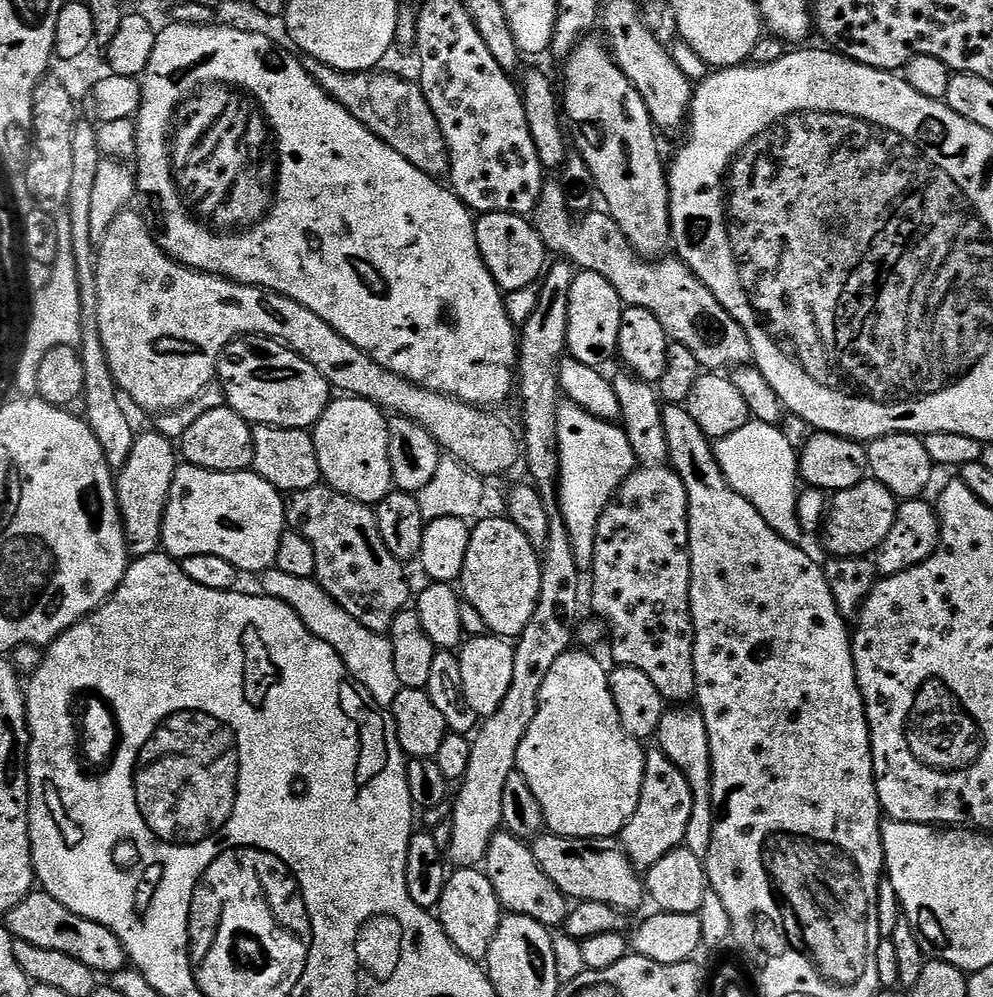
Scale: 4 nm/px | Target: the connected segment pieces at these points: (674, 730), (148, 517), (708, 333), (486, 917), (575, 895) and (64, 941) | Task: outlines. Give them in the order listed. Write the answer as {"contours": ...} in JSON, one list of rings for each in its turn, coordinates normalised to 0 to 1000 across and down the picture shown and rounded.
{"contours":[[[[681,708],[672,711],[664,725],[660,737],[664,753],[671,756],[679,768],[683,768],[691,777],[695,786],[696,799],[699,807],[696,809],[695,823],[691,830],[689,849],[700,860],[709,862],[714,857],[715,843],[718,840],[718,786],[717,786],[717,757],[715,756],[714,733],[711,732],[709,718],[699,708]]],[[[146,431],[138,436],[135,451],[127,467],[120,472],[117,482],[117,497],[121,501],[121,518],[125,521],[129,553],[134,559],[150,558],[162,553],[161,541],[165,517],[178,468],[179,449],[172,440],[156,431]]],[[[549,184],[544,196],[544,203],[538,214],[538,228],[553,254],[561,253],[564,256],[561,258],[567,259],[581,270],[606,275],[606,279],[610,279],[614,283],[614,287],[618,287],[618,291],[622,291],[625,305],[634,309],[655,311],[659,315],[659,319],[663,319],[663,323],[667,323],[667,331],[671,331],[674,342],[691,347],[691,351],[695,351],[695,355],[699,355],[699,359],[703,359],[706,370],[733,371],[729,369],[734,369],[737,371],[758,364],[757,348],[749,333],[749,328],[731,312],[727,303],[723,303],[723,299],[703,280],[688,261],[669,259],[664,263],[654,263],[636,248],[630,235],[626,235],[626,231],[620,226],[619,219],[613,217],[611,212],[597,211],[587,219],[581,220],[584,221],[581,225],[576,221],[579,221],[578,214],[572,209],[567,184]]],[[[482,870],[459,871],[448,882],[445,901],[441,908],[441,922],[449,933],[449,941],[457,945],[470,963],[490,964],[493,945],[497,945],[497,937],[502,937],[502,929],[506,922],[504,902],[493,889],[493,881]]],[[[548,835],[538,842],[534,850],[547,876],[573,902],[610,905],[632,917],[642,912],[649,903],[651,905],[650,886],[619,842],[574,842]]],[[[43,893],[29,895],[26,902],[18,905],[18,909],[14,909],[14,913],[3,920],[2,927],[13,943],[30,945],[30,949],[42,949],[42,953],[58,953],[59,956],[83,965],[83,969],[91,969],[98,977],[122,975],[130,966],[123,945],[111,932],[66,913],[62,905]]]]}

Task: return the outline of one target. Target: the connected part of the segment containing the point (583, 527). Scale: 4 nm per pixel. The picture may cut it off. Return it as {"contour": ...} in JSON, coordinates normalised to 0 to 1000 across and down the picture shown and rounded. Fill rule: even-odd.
{"contour":[[[575,403],[565,404],[560,413],[560,426],[562,427],[561,450],[564,454],[564,484],[562,486],[562,514],[568,519],[568,527],[576,541],[580,563],[585,571],[595,571],[598,560],[598,544],[604,518],[608,509],[620,495],[620,490],[627,485],[628,480],[639,473],[642,462],[638,451],[632,442],[632,434],[623,424],[603,421],[586,411],[581,405]]]}

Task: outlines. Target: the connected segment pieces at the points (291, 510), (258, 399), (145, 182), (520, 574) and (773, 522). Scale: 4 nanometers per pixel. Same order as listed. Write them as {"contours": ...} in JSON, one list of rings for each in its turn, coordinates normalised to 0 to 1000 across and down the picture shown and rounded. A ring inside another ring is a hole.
{"contours":[[[[319,487],[312,491],[304,491],[303,493],[293,494],[288,502],[288,522],[297,533],[304,535],[308,540],[308,544],[312,544],[312,548],[316,548],[316,560],[318,564],[317,583],[322,587],[324,592],[338,602],[340,608],[344,612],[348,612],[352,619],[360,621],[370,632],[382,634],[386,636],[394,635],[395,625],[401,616],[408,613],[413,606],[413,598],[411,602],[411,578],[407,575],[408,567],[397,560],[397,556],[393,556],[393,552],[389,552],[389,544],[385,544],[385,536],[381,532],[381,524],[379,523],[378,513],[370,506],[363,506],[359,502],[348,499],[344,495],[340,495],[335,489],[329,487]]],[[[239,339],[226,350],[220,370],[220,384],[227,391],[227,399],[229,408],[235,409],[245,421],[249,421],[251,425],[257,427],[259,425],[267,425],[273,429],[304,429],[307,431],[313,430],[324,419],[324,415],[329,411],[332,402],[335,400],[336,393],[332,388],[329,379],[322,374],[318,368],[310,361],[306,361],[299,353],[295,353],[289,345],[273,339]]],[[[173,22],[173,23],[170,23],[170,25],[171,25],[171,26],[170,26],[170,28],[165,28],[165,29],[164,29],[164,28],[163,28],[163,27],[162,27],[162,28],[161,28],[161,29],[160,29],[160,31],[158,31],[158,33],[157,33],[157,41],[156,41],[156,42],[155,42],[155,50],[154,50],[154,54],[153,54],[153,56],[151,56],[151,60],[150,60],[150,64],[149,64],[149,65],[148,65],[148,66],[147,66],[147,68],[146,68],[146,70],[145,70],[145,73],[144,73],[144,75],[142,75],[142,76],[141,76],[141,77],[140,77],[140,81],[141,81],[141,108],[140,108],[140,109],[139,109],[139,110],[138,110],[138,112],[137,112],[137,114],[136,114],[136,117],[135,117],[135,123],[136,123],[136,125],[137,125],[137,159],[136,159],[136,161],[135,161],[135,172],[136,172],[136,175],[137,175],[137,187],[138,187],[138,190],[139,190],[139,193],[140,193],[140,196],[141,196],[141,197],[142,197],[142,198],[144,198],[144,197],[149,197],[149,205],[150,205],[150,207],[151,207],[151,208],[153,208],[153,209],[154,209],[154,211],[155,211],[155,212],[157,212],[157,213],[153,213],[153,214],[151,214],[151,215],[150,215],[150,214],[148,214],[148,217],[147,217],[147,220],[148,220],[148,222],[149,222],[149,224],[150,224],[150,226],[151,226],[151,228],[152,228],[152,230],[153,230],[153,232],[154,232],[154,234],[155,234],[155,236],[156,236],[156,238],[157,238],[157,242],[158,242],[158,243],[159,243],[159,247],[160,247],[160,248],[161,248],[161,249],[162,249],[162,251],[163,251],[163,252],[165,252],[165,253],[168,253],[168,254],[169,254],[169,256],[170,256],[170,257],[172,257],[172,258],[173,258],[173,260],[175,260],[175,261],[177,261],[177,262],[179,262],[179,264],[181,264],[181,265],[185,265],[185,266],[187,266],[187,267],[188,267],[188,268],[189,268],[189,269],[195,269],[195,270],[197,270],[197,272],[198,272],[198,273],[209,273],[209,274],[211,274],[211,275],[212,275],[212,277],[227,277],[227,279],[229,279],[229,280],[230,280],[230,281],[234,281],[234,282],[236,282],[236,283],[237,283],[237,285],[255,285],[255,286],[256,286],[256,287],[257,287],[257,289],[269,289],[269,290],[270,290],[270,292],[271,292],[271,293],[278,293],[278,294],[280,294],[280,295],[281,295],[281,297],[290,297],[290,298],[292,298],[292,300],[293,300],[293,301],[299,301],[299,303],[301,303],[301,305],[303,305],[303,306],[304,306],[304,307],[308,307],[308,308],[309,308],[309,309],[311,309],[311,310],[312,310],[312,312],[314,312],[314,313],[315,313],[315,314],[316,314],[316,315],[320,315],[320,319],[324,319],[324,320],[325,320],[325,321],[327,321],[327,323],[329,323],[329,324],[330,324],[330,325],[331,325],[331,326],[332,326],[332,328],[334,328],[334,329],[335,329],[335,330],[336,330],[336,331],[340,331],[340,335],[344,335],[344,339],[348,339],[348,340],[349,340],[349,341],[351,341],[351,342],[352,342],[352,344],[354,344],[354,345],[355,345],[355,346],[356,346],[356,347],[361,347],[361,351],[365,351],[365,352],[366,352],[366,353],[368,353],[368,355],[369,355],[369,356],[370,356],[370,357],[372,357],[372,358],[373,358],[373,360],[375,360],[375,361],[376,361],[376,362],[377,362],[377,363],[381,363],[381,367],[385,367],[385,368],[386,368],[386,369],[388,369],[388,370],[389,370],[389,371],[393,371],[393,372],[394,372],[394,373],[396,373],[396,374],[397,374],[397,375],[401,375],[401,376],[402,376],[402,377],[404,377],[404,379],[405,379],[405,380],[406,380],[406,381],[410,381],[410,382],[411,382],[411,384],[413,384],[413,385],[420,385],[420,386],[421,386],[421,387],[425,387],[425,388],[426,388],[426,389],[432,389],[432,390],[433,390],[433,391],[437,391],[437,392],[438,392],[438,393],[445,393],[445,394],[447,394],[447,396],[448,396],[448,397],[458,397],[458,398],[459,398],[459,400],[460,400],[460,401],[464,401],[464,402],[465,402],[465,403],[469,403],[469,404],[470,404],[470,405],[477,405],[477,406],[480,406],[480,407],[499,407],[499,406],[495,406],[495,405],[504,405],[504,404],[506,404],[506,403],[507,403],[507,401],[508,401],[508,400],[510,400],[510,399],[511,399],[511,397],[512,397],[512,396],[514,396],[514,395],[515,395],[515,393],[516,393],[516,396],[517,396],[517,393],[518,393],[518,386],[519,386],[519,385],[520,385],[520,384],[521,384],[521,381],[522,381],[522,377],[521,377],[521,374],[520,374],[520,372],[521,372],[521,369],[522,369],[522,329],[521,329],[521,326],[519,326],[519,325],[517,325],[517,323],[516,323],[516,321],[515,321],[515,319],[514,319],[514,318],[512,318],[512,307],[511,307],[511,304],[510,304],[510,297],[509,297],[509,294],[507,294],[507,293],[505,293],[505,291],[504,291],[504,289],[503,289],[503,287],[501,287],[501,285],[499,285],[499,280],[498,280],[498,279],[497,279],[497,278],[495,278],[495,276],[494,276],[494,275],[493,275],[493,271],[492,271],[492,270],[491,270],[491,268],[490,268],[490,267],[489,267],[489,263],[488,263],[488,262],[487,262],[487,260],[486,260],[486,259],[485,259],[485,255],[484,255],[484,254],[483,254],[483,252],[482,252],[482,251],[481,251],[481,243],[480,243],[480,242],[479,242],[479,221],[478,221],[478,220],[477,220],[477,217],[476,217],[476,214],[475,214],[475,213],[474,213],[474,212],[473,212],[473,210],[471,210],[471,209],[470,209],[470,207],[469,207],[469,206],[467,206],[467,204],[466,204],[466,203],[465,203],[465,202],[463,202],[463,200],[461,200],[461,198],[460,198],[460,197],[459,197],[459,195],[458,195],[458,193],[456,193],[456,192],[455,192],[455,190],[454,190],[454,188],[451,188],[451,187],[448,187],[448,186],[447,186],[447,189],[446,189],[446,187],[445,187],[445,186],[443,186],[443,185],[445,185],[445,184],[443,184],[443,183],[441,183],[441,181],[440,181],[440,180],[439,180],[439,179],[437,179],[437,178],[433,178],[433,177],[430,177],[430,176],[429,176],[429,175],[427,175],[427,174],[426,174],[426,173],[425,173],[425,171],[421,171],[421,168],[420,168],[420,166],[415,166],[415,165],[414,165],[414,164],[413,164],[413,162],[411,162],[411,161],[410,161],[410,160],[409,160],[409,158],[407,158],[407,157],[406,157],[406,156],[404,156],[404,155],[403,155],[403,154],[401,154],[401,152],[400,152],[400,150],[397,150],[397,149],[395,149],[395,148],[394,148],[394,146],[392,146],[392,145],[390,145],[390,144],[389,144],[389,142],[387,142],[387,141],[385,141],[385,140],[383,140],[383,139],[382,139],[382,137],[380,137],[380,136],[378,136],[378,134],[376,134],[376,133],[375,133],[375,132],[374,132],[374,130],[373,130],[373,129],[371,129],[371,128],[370,128],[370,126],[369,126],[369,125],[366,125],[366,124],[365,124],[365,122],[363,122],[363,121],[362,121],[362,120],[361,120],[361,118],[356,118],[356,117],[354,117],[354,116],[353,116],[353,114],[352,114],[352,113],[350,113],[350,112],[349,112],[349,110],[348,110],[348,109],[346,109],[346,108],[345,108],[345,107],[344,107],[344,105],[342,105],[342,104],[341,104],[341,103],[340,103],[340,101],[338,101],[338,100],[334,100],[334,99],[333,99],[333,97],[332,97],[332,96],[330,96],[330,95],[329,95],[329,93],[327,93],[327,92],[326,92],[326,91],[325,91],[325,89],[323,89],[323,88],[322,88],[322,86],[321,86],[321,84],[320,84],[320,82],[318,82],[318,81],[317,81],[317,80],[316,80],[316,78],[315,78],[315,77],[314,77],[314,76],[313,76],[313,75],[312,75],[312,73],[310,73],[310,72],[309,72],[309,70],[307,70],[307,69],[306,69],[306,68],[305,68],[305,66],[304,66],[304,64],[303,64],[303,57],[302,57],[302,56],[301,56],[301,55],[298,55],[298,56],[293,56],[293,54],[292,54],[292,53],[290,53],[290,52],[292,52],[292,51],[290,51],[290,50],[283,50],[283,49],[282,49],[282,48],[281,48],[281,47],[279,47],[279,44],[277,44],[277,43],[276,43],[276,42],[274,42],[274,41],[273,41],[273,39],[272,39],[272,38],[271,38],[271,37],[266,37],[266,36],[265,36],[265,35],[264,35],[264,34],[260,34],[260,33],[246,33],[246,32],[245,32],[245,31],[244,31],[244,30],[240,30],[240,29],[236,29],[236,28],[231,28],[231,27],[227,27],[227,26],[223,26],[223,25],[222,25],[222,24],[221,24],[221,23],[218,23],[218,22],[215,22],[215,23],[212,23],[212,24],[208,24],[208,25],[207,25],[207,26],[191,26],[191,25],[190,25],[190,24],[179,24],[179,23],[176,23],[176,22]],[[204,84],[235,84],[235,85],[234,85],[234,86],[233,86],[233,87],[234,87],[234,88],[235,88],[235,89],[238,89],[238,90],[241,90],[241,91],[243,91],[243,92],[245,92],[245,93],[247,93],[247,94],[249,94],[249,95],[251,95],[251,96],[253,96],[253,97],[254,97],[254,99],[255,99],[255,100],[257,100],[257,101],[258,101],[258,103],[259,103],[259,105],[260,105],[260,107],[261,107],[261,109],[262,109],[262,111],[263,111],[263,112],[265,112],[265,113],[266,113],[266,119],[267,119],[267,120],[266,120],[266,121],[265,121],[265,122],[264,122],[264,123],[262,123],[262,130],[258,130],[258,132],[256,132],[256,134],[254,134],[254,138],[252,138],[252,140],[250,140],[250,148],[248,148],[248,158],[246,158],[246,173],[244,173],[244,177],[246,177],[246,179],[248,179],[248,181],[250,181],[250,193],[256,193],[256,199],[252,199],[252,197],[250,197],[250,199],[248,199],[248,205],[236,205],[236,211],[238,211],[238,215],[254,215],[254,217],[256,217],[256,219],[254,219],[254,221],[252,221],[252,219],[248,219],[248,217],[246,217],[246,219],[242,219],[242,226],[243,226],[243,227],[245,227],[245,228],[246,228],[246,229],[247,229],[247,230],[249,230],[249,231],[248,231],[248,232],[251,232],[251,233],[246,233],[246,232],[247,232],[247,231],[242,231],[242,232],[239,232],[239,233],[238,233],[238,234],[237,234],[237,235],[227,235],[227,234],[226,234],[226,233],[225,233],[225,232],[222,232],[222,223],[217,223],[217,221],[218,221],[218,217],[216,217],[216,213],[218,213],[218,211],[216,211],[216,209],[211,209],[211,207],[209,207],[209,203],[205,203],[205,205],[203,205],[203,201],[205,201],[205,199],[207,199],[207,197],[205,197],[205,195],[207,195],[207,191],[209,191],[209,189],[211,189],[211,177],[209,177],[209,175],[211,175],[211,169],[207,169],[207,166],[209,166],[209,164],[207,164],[207,160],[209,160],[209,154],[211,154],[211,150],[213,150],[213,146],[216,146],[216,144],[218,144],[218,142],[220,142],[220,128],[224,128],[224,124],[222,124],[222,120],[224,120],[224,114],[230,114],[230,116],[232,116],[232,114],[236,114],[236,108],[238,108],[238,100],[236,100],[236,98],[238,98],[238,90],[235,90],[235,89],[234,89],[234,88],[233,88],[233,87],[231,87],[231,88],[209,88],[209,89],[207,89],[207,90],[206,90],[206,92],[201,92],[201,93],[199,93],[199,94],[198,94],[198,96],[197,96],[197,97],[195,97],[195,98],[194,98],[194,100],[193,100],[193,101],[191,101],[191,102],[190,102],[190,104],[189,104],[189,109],[187,109],[187,110],[186,110],[186,112],[185,112],[185,121],[183,121],[183,122],[182,122],[182,124],[181,124],[181,125],[179,125],[179,126],[178,126],[178,128],[177,128],[177,137],[175,137],[175,138],[174,138],[174,140],[173,140],[173,148],[172,148],[172,146],[171,146],[171,145],[169,145],[169,139],[171,139],[171,138],[172,138],[172,136],[173,136],[173,111],[175,111],[175,110],[176,110],[176,108],[177,108],[177,107],[179,107],[179,106],[180,106],[180,104],[181,104],[181,100],[185,100],[185,99],[187,99],[187,98],[188,98],[188,96],[189,96],[189,95],[191,95],[191,94],[192,94],[192,92],[193,92],[193,91],[195,91],[195,90],[196,90],[196,88],[201,88],[201,87],[203,87],[203,86],[204,86]],[[273,130],[274,130],[274,132],[275,132],[275,134],[276,134],[276,135],[278,135],[278,148],[279,148],[279,150],[280,150],[280,151],[282,151],[282,178],[280,178],[280,179],[279,179],[279,181],[278,181],[278,160],[277,160],[277,158],[276,158],[276,157],[274,157],[274,152],[273,152],[273,150],[272,150],[272,149],[270,149],[270,137],[271,137],[271,136],[272,136],[272,132],[273,132]],[[277,185],[278,185],[278,202],[276,202],[276,203],[275,203],[275,205],[274,205],[274,188],[276,188],[276,187],[277,187]],[[180,188],[181,188],[181,189],[182,189],[182,191],[183,191],[183,192],[185,192],[185,193],[186,193],[186,195],[187,195],[187,196],[189,196],[189,201],[190,201],[190,203],[191,203],[191,205],[192,205],[192,208],[193,208],[193,209],[194,209],[194,210],[195,210],[195,213],[196,213],[196,214],[197,214],[197,215],[199,215],[199,216],[201,216],[201,217],[202,217],[202,219],[203,219],[203,220],[204,220],[204,221],[205,221],[205,223],[206,223],[206,226],[205,226],[205,225],[200,225],[200,223],[199,223],[199,222],[197,222],[197,221],[196,221],[196,219],[195,219],[195,218],[193,218],[193,217],[192,217],[192,215],[191,215],[191,214],[189,214],[189,209],[188,209],[188,207],[187,207],[187,206],[185,206],[185,201],[184,201],[184,199],[183,199],[183,198],[181,198],[181,189],[180,189]]],[[[495,518],[475,530],[461,590],[469,605],[485,616],[485,624],[489,624],[494,637],[522,640],[530,632],[534,620],[538,620],[542,608],[546,562],[530,536],[526,536],[516,522],[504,518]]],[[[754,423],[751,427],[747,427],[747,431],[739,431],[739,435],[720,442],[719,448],[723,459],[723,467],[727,471],[733,486],[743,495],[747,495],[747,499],[754,502],[763,512],[763,516],[767,516],[767,520],[771,520],[773,527],[784,538],[792,540],[796,545],[803,548],[809,547],[812,533],[806,526],[804,512],[802,511],[804,501],[804,488],[802,489],[802,485],[804,486],[804,452],[800,447],[796,447],[787,430],[779,425]]]]}

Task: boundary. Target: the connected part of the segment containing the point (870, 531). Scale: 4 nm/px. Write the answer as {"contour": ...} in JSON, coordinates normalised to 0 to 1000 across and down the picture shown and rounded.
{"contour":[[[877,479],[864,483],[864,487],[841,494],[828,530],[831,548],[838,553],[839,559],[873,559],[881,555],[888,548],[892,536],[896,536],[896,528],[900,528],[903,509],[902,497]]]}

